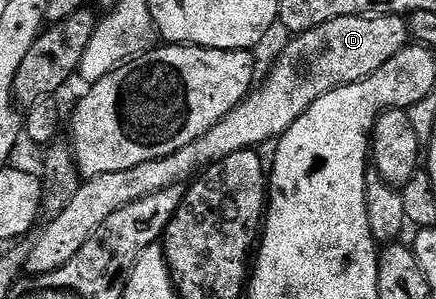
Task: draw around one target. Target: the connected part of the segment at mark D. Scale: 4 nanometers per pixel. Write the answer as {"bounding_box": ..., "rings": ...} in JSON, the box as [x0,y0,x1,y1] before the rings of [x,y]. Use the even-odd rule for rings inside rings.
{"bounding_box":[25,16,411,274],"rings":[[[352,16],[335,18],[315,30],[294,35],[290,40],[293,41],[282,50],[265,85],[250,91],[238,108],[231,110],[198,140],[183,146],[183,150],[175,150],[175,154],[131,166],[131,170],[88,177],[79,194],[71,198],[67,210],[63,210],[59,218],[48,221],[41,237],[32,243],[25,272],[40,274],[62,268],[83,250],[85,243],[115,210],[123,210],[123,206],[131,206],[131,202],[139,202],[151,194],[184,185],[210,164],[217,164],[231,154],[256,149],[256,144],[265,144],[268,140],[276,141],[309,107],[319,102],[323,94],[375,74],[379,66],[391,62],[399,50],[407,47],[411,37],[408,23],[402,17]]]}

